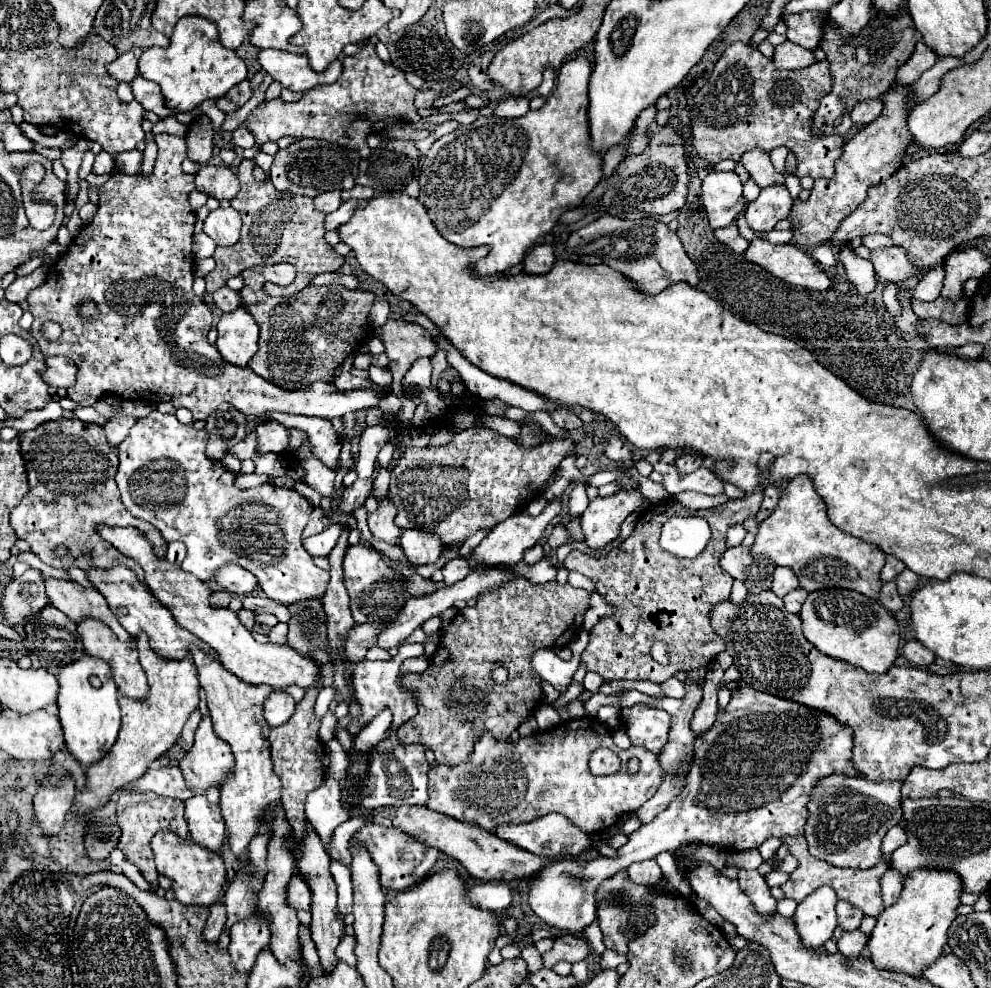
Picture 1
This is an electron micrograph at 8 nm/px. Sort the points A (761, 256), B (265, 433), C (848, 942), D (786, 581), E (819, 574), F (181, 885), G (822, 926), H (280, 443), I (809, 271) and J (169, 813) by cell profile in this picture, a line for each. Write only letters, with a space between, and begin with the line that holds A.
A I
B H
C
D
E
F
G
J

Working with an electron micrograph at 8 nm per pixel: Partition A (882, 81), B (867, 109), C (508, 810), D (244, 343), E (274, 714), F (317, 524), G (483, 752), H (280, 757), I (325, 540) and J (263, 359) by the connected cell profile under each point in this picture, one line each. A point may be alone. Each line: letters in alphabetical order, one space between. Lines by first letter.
A
B
C G
D
E
F
H
I
J

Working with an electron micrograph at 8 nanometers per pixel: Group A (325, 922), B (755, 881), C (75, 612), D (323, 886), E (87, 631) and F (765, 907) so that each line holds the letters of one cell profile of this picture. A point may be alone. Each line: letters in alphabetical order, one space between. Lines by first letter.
A D
B F
C
E

